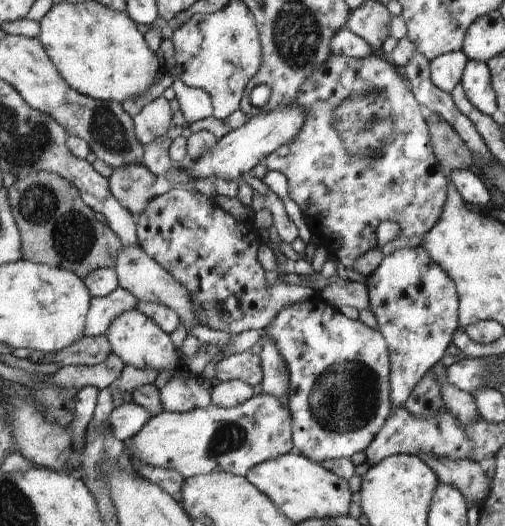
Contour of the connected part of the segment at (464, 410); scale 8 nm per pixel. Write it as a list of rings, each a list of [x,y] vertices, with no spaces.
[[[438,362],[432,368],[431,373],[439,383],[439,389],[441,389],[444,399],[444,409],[451,412],[465,427],[469,427],[473,421],[480,418],[480,409],[476,407],[475,397],[471,393],[455,387],[453,383],[449,383],[447,367],[443,363]]]

